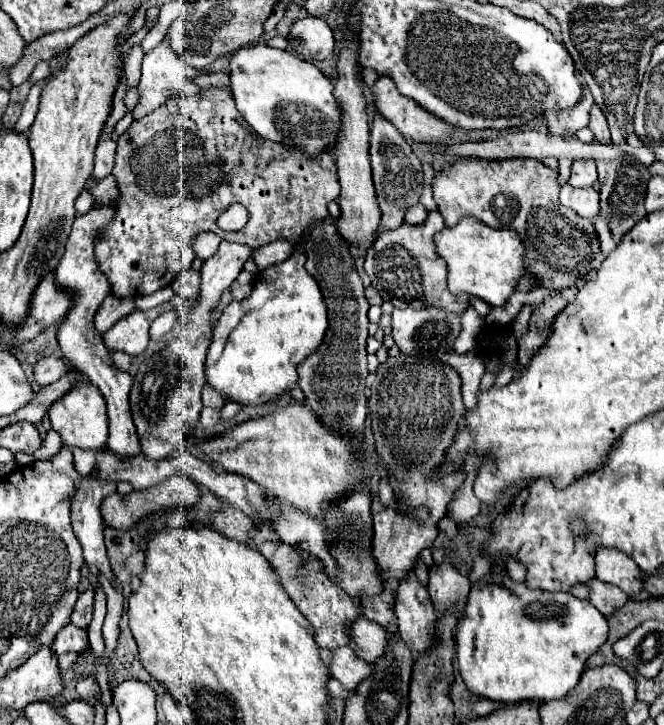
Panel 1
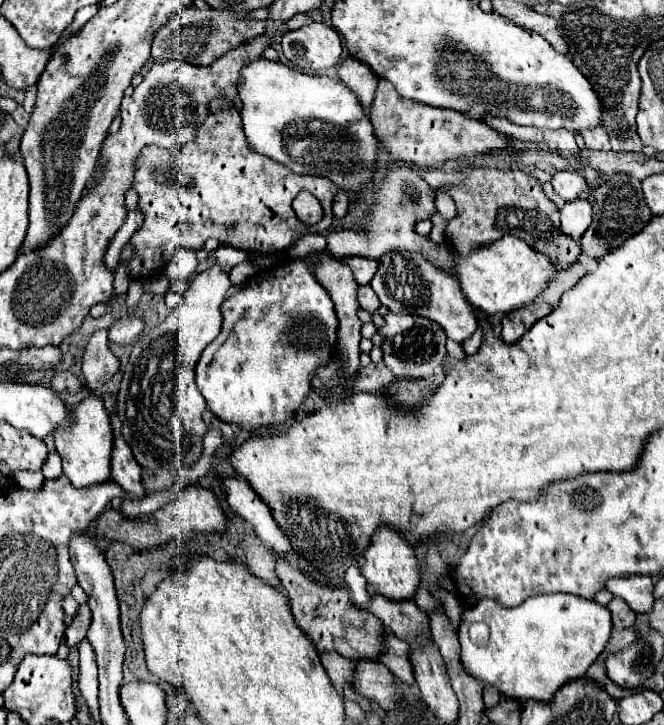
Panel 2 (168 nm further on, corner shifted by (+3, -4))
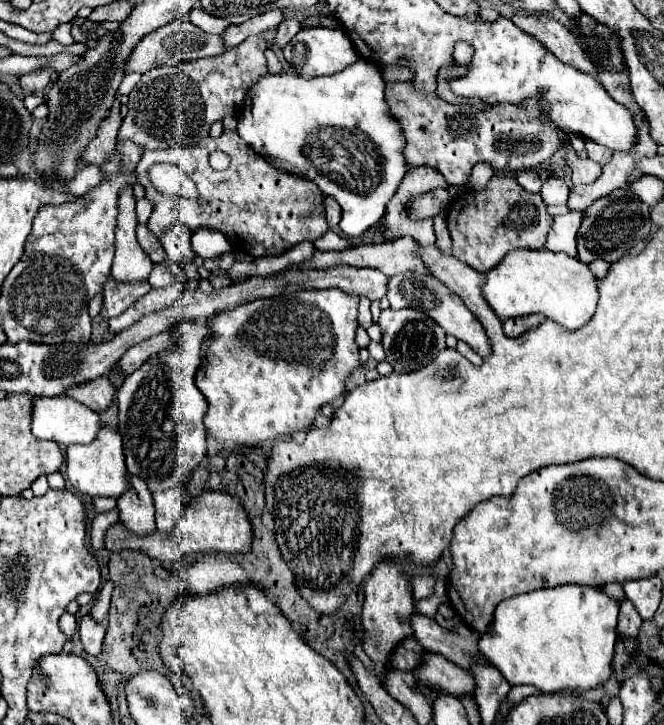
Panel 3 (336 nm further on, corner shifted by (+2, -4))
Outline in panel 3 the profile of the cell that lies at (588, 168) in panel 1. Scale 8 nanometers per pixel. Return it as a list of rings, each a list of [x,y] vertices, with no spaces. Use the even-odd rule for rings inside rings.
[[[551,176],[543,182],[543,188],[541,188],[541,198],[545,204],[567,204],[567,198],[569,198],[569,186],[557,178],[557,176]]]

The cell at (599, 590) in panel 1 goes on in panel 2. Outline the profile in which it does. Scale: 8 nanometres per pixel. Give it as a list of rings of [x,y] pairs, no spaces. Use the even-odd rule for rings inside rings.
[[[614,598],[608,604],[608,610],[612,612],[612,622],[614,628],[630,628],[636,622],[636,612],[622,600],[622,598]]]

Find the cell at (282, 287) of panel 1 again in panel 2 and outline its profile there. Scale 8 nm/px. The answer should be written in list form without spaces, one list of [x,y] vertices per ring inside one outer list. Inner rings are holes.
[[[294,258],[288,264],[284,262],[268,270],[282,270],[282,276],[272,272],[256,274],[248,286],[224,300],[224,332],[218,338],[226,338],[226,342],[222,342],[218,348],[216,344],[208,346],[196,364],[196,384],[208,402],[208,410],[218,420],[242,426],[246,430],[280,426],[300,410],[308,392],[312,390],[312,374],[332,358],[338,332],[334,302],[330,302],[330,294],[322,290],[304,260]]]

